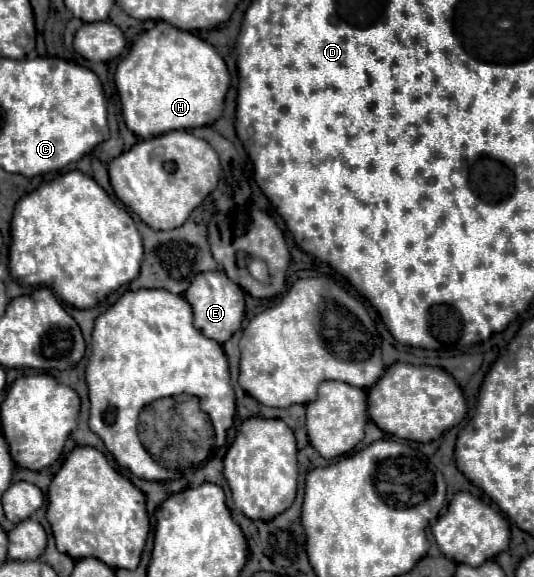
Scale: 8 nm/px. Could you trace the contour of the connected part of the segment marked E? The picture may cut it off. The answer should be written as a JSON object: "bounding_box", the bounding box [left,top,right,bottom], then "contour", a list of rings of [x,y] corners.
{"bounding_box":[184,272,244,344],"contour":[[[204,272],[198,274],[190,288],[186,290],[184,298],[190,302],[194,310],[194,326],[206,336],[220,344],[224,344],[242,324],[244,318],[244,292],[238,284],[234,284],[224,272]]]}

